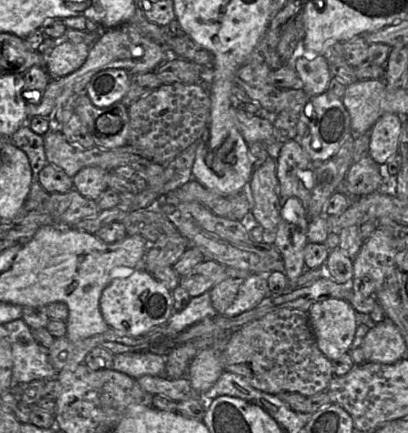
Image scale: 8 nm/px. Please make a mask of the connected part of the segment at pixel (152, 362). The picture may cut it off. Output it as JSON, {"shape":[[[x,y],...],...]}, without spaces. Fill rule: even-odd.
{"shape":[[[150,351],[114,354],[112,369],[135,379],[143,375],[164,376],[165,357]]]}

